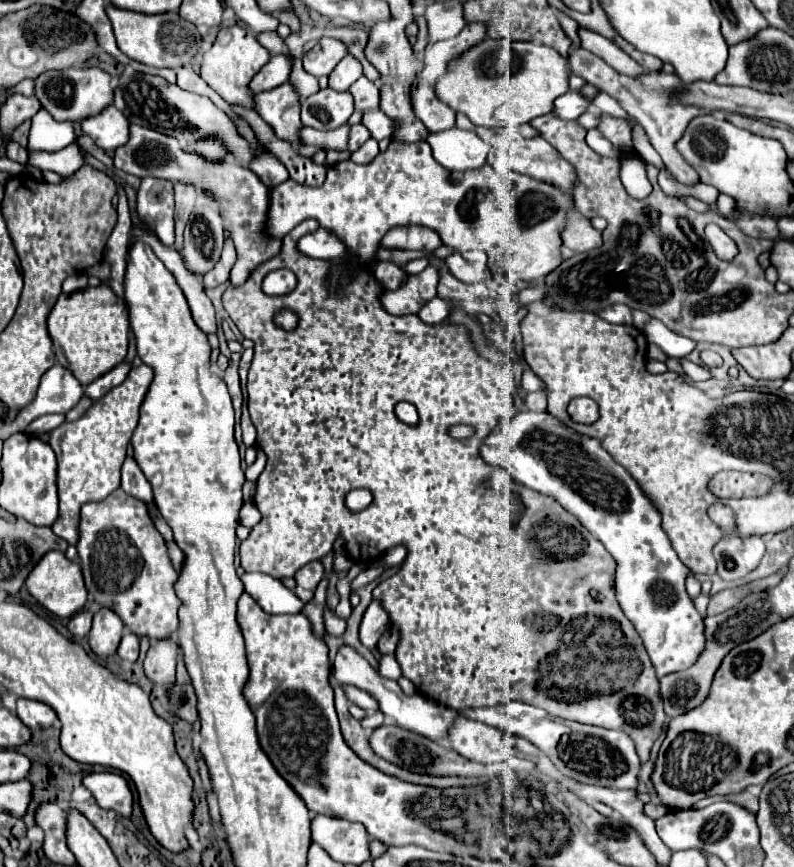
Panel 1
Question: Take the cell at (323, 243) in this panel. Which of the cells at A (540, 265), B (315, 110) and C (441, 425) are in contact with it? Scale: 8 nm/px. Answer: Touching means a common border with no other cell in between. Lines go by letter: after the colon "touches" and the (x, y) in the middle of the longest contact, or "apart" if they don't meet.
A: touches (337, 237)
B: apart
C: touches (306, 255)

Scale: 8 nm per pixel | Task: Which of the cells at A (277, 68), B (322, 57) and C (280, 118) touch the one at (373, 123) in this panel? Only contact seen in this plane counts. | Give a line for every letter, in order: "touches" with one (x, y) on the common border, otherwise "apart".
A: apart
B: apart
C: apart

